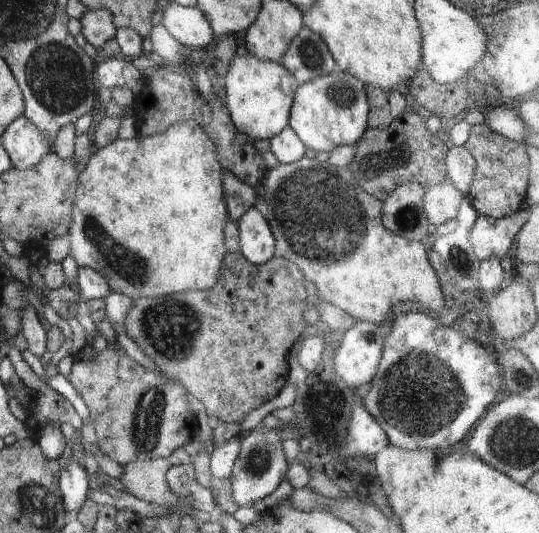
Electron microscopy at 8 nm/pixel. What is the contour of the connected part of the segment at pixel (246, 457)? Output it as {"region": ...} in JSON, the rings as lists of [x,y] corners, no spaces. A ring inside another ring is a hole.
{"region":[[[259,427],[242,434],[241,451],[235,460],[230,481],[232,497],[239,506],[251,506],[271,495],[286,479],[288,463],[283,452],[283,439],[278,428]]]}

